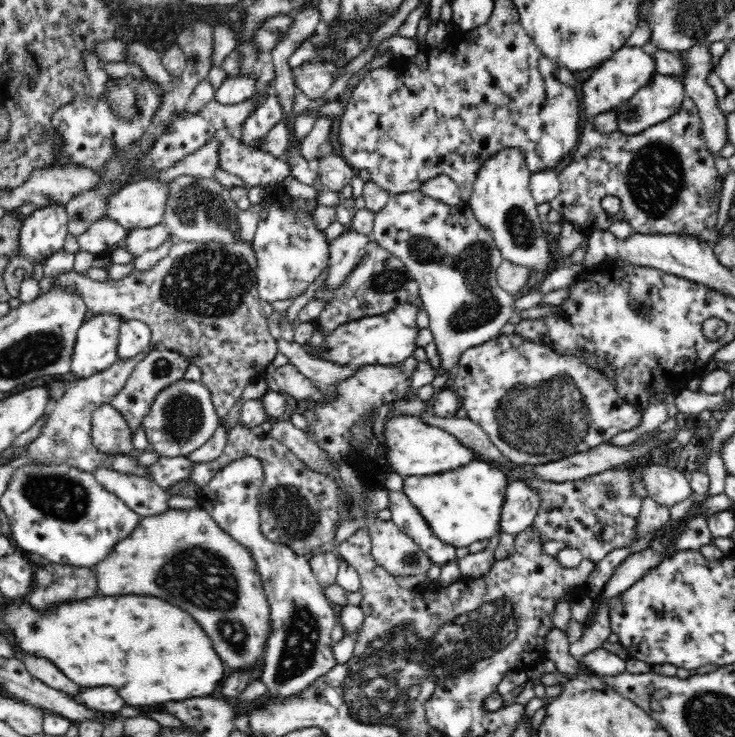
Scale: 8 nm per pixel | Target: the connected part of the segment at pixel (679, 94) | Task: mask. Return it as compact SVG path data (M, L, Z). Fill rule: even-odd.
M654 73L646 86L637 90L637 93L628 102L624 102L622 106L615 109L615 112L618 112L617 130L626 134L638 134L650 126L664 122L680 110L685 97L685 88L678 75Z

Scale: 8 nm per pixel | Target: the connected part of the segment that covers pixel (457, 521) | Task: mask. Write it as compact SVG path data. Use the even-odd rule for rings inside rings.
M477 459L459 470L432 476L405 477L403 492L418 508L440 541L456 548L485 543L502 531L502 506L506 502L508 473L501 466Z

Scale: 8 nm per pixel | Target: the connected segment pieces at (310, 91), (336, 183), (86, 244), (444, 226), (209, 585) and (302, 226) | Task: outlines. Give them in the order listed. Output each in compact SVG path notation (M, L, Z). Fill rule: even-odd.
M302 63L291 67L290 74L295 89L310 100L321 99L334 80L330 63Z
M337 155L326 156L324 160L317 162L319 179L324 188L330 191L341 193L346 186L352 183L357 172L344 157Z
M106 217L95 220L90 228L77 237L80 250L98 256L110 257L118 245L122 245L125 229Z
M421 191L390 193L388 202L374 213L373 223L370 238L398 257L418 283L430 322L429 329L437 344L436 350L442 357L443 370L451 369L454 375L458 357L464 350L498 337L498 331L515 311L513 301L516 296L506 292L497 282L496 269L503 261L503 256L494 233L478 221L468 201L461 200L457 205L450 205Z
M199 505L169 508L158 514L141 517L138 526L128 534L128 538L117 542L95 568L98 573L97 594L148 594L164 598L170 604L186 610L212 640L212 646L221 658L226 674L236 670L248 670L262 662L261 650L268 638L270 607L256 561L246 546L231 538L230 534L211 518L210 513Z
M281 189L274 192L278 203L273 208L259 210L260 221L252 240L251 249L255 256L255 285L259 292L259 297L268 302L274 300L293 301L298 296L302 296L308 286L324 272L329 265L329 242L324 231L318 229L316 225L316 208L320 206L318 199L306 199L302 197L291 197Z

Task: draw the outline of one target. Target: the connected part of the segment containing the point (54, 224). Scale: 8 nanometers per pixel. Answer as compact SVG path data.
M61 206L34 210L23 218L17 256L24 266L41 266L62 249L67 231L67 213Z

